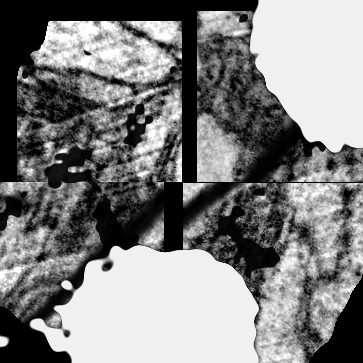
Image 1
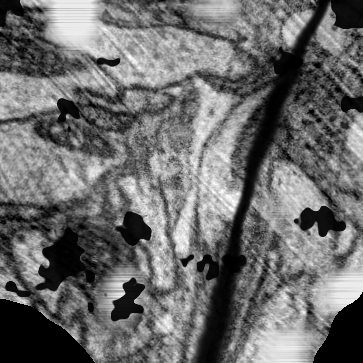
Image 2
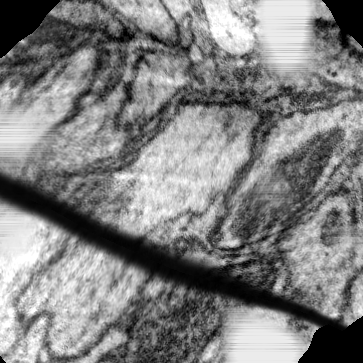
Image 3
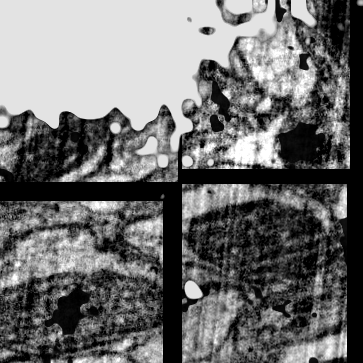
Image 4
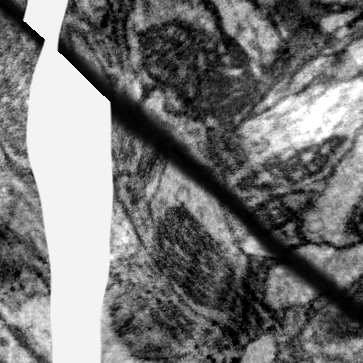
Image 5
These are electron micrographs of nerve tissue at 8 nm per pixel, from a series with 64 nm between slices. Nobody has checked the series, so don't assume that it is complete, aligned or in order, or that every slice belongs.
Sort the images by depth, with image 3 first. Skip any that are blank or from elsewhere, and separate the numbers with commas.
3, 1, 4, 2, 5

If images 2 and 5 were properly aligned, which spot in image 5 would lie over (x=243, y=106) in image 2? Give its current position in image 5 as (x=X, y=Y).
(x=240, y=260)

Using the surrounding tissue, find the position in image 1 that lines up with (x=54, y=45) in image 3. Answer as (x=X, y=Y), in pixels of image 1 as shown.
(x=50, y=110)

